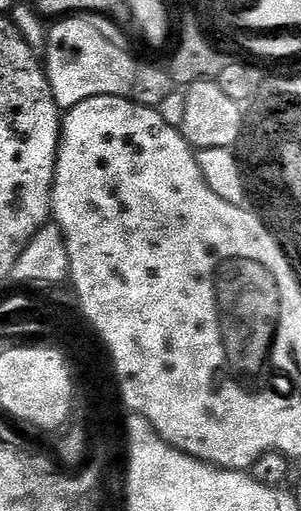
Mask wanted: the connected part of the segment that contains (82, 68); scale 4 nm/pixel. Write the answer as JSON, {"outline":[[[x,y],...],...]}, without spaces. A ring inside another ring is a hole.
{"outline":[[[62,17],[53,28],[49,28],[46,37],[46,48],[44,50],[44,70],[50,88],[54,94],[56,105],[60,109],[69,109],[80,105],[80,101],[88,101],[88,97],[124,97],[134,103],[143,103],[145,107],[158,108],[160,101],[168,97],[172,90],[172,80],[169,70],[158,67],[145,67],[142,63],[137,63],[128,52],[122,47],[117,47],[100,28],[86,17]]]}

